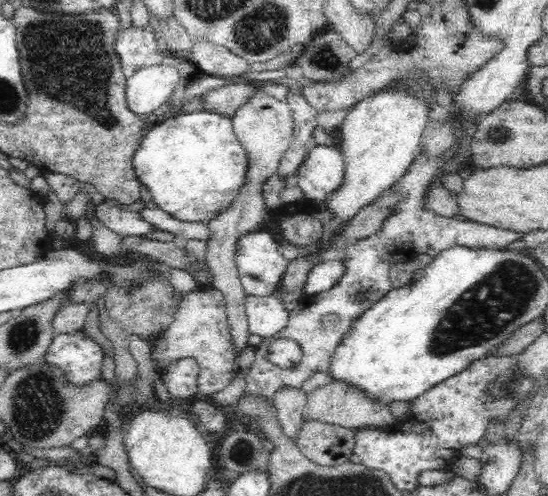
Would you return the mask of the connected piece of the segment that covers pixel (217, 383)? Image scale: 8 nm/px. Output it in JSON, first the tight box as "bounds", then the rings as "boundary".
{"bounds":[152,287,234,395],"boundary":[[[214,287],[198,288],[183,298],[175,313],[175,322],[152,346],[152,359],[159,363],[159,367],[167,367],[186,357],[195,358],[201,368],[196,381],[197,390],[201,394],[211,395],[223,390],[234,374],[234,355],[229,340],[223,294]]]}

